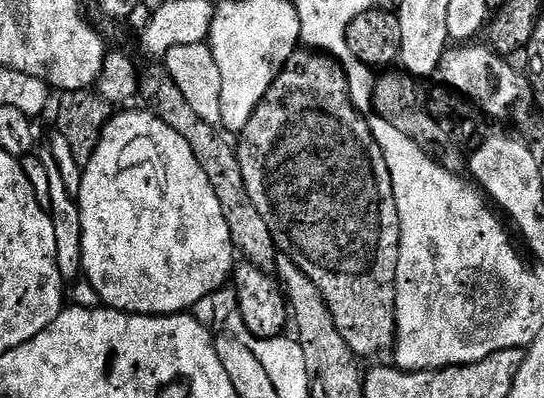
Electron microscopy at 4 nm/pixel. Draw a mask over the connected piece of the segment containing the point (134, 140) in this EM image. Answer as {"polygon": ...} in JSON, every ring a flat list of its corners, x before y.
{"polygon":[[133,109,122,110,110,119,95,157,81,172,81,188,75,199,82,217,81,269,102,304,114,311,179,315,230,282,235,270,231,229,227,229,215,189,195,161,191,145,152,110,129,110]]}

